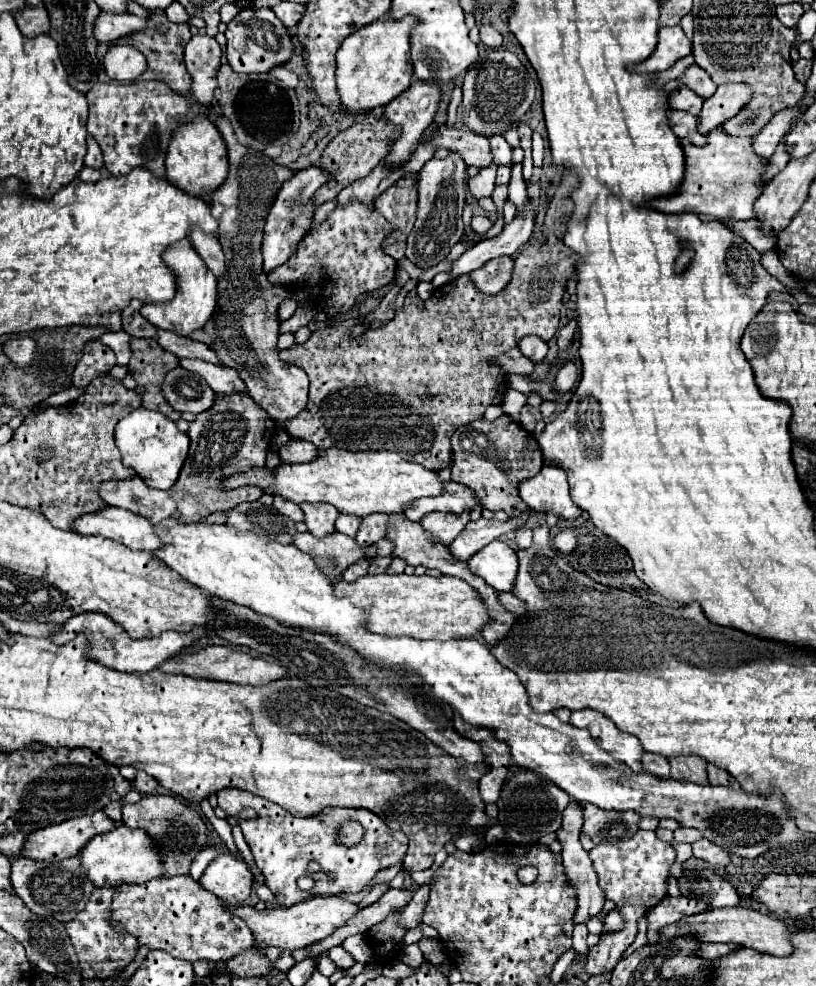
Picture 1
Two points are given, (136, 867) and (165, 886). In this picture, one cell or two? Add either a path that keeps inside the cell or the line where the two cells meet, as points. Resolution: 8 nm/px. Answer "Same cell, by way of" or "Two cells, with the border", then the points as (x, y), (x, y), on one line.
Two cells, with the border (113, 888), (117, 887), (117, 884), (120, 883), (135, 883), (136, 885), (139, 885), (140, 883), (150, 881), (150, 879), (155, 879), (164, 876)

